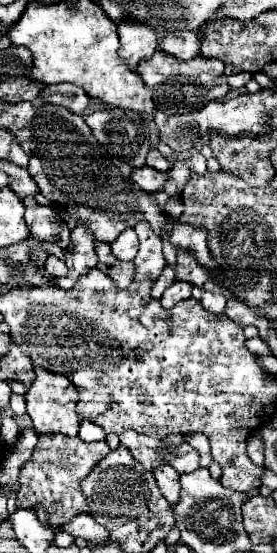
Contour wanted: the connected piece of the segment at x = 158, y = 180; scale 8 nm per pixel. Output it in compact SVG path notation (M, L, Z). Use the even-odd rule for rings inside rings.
M138 167L132 171L132 181L146 193L154 193L154 191L162 191L164 181L166 181L166 173L156 171L152 167Z

